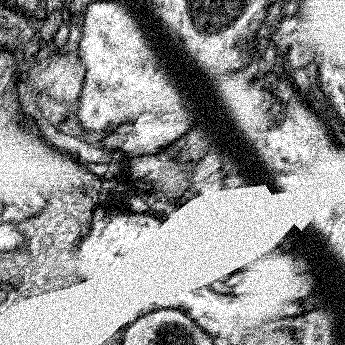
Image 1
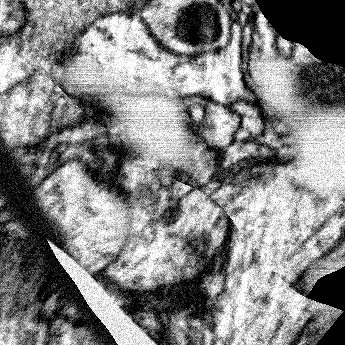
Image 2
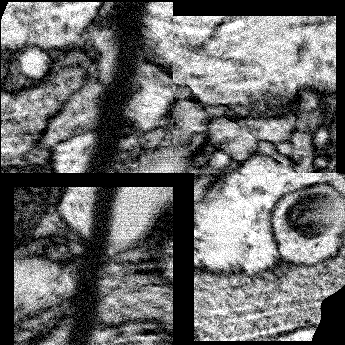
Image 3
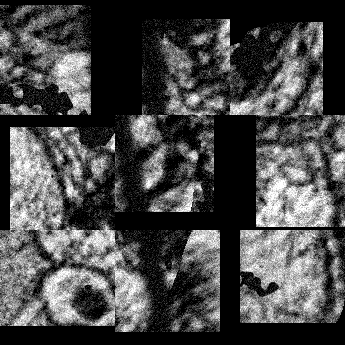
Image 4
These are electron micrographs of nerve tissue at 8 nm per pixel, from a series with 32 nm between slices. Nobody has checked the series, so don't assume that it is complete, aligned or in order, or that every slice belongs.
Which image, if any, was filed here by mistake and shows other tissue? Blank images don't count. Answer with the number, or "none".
none

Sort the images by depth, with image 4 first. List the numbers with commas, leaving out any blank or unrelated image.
4, 1, 2, 3

